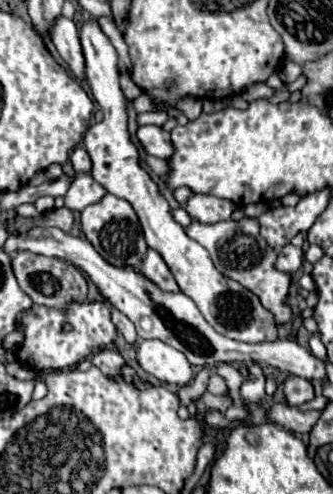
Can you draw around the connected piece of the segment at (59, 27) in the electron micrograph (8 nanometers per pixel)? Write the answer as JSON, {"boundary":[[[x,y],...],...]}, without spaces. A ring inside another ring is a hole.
{"boundary":[[[65,17],[57,19],[53,27],[53,45],[61,55],[61,59],[67,63],[69,71],[77,79],[85,79],[85,57],[83,57],[77,27],[71,19],[65,19]]]}

